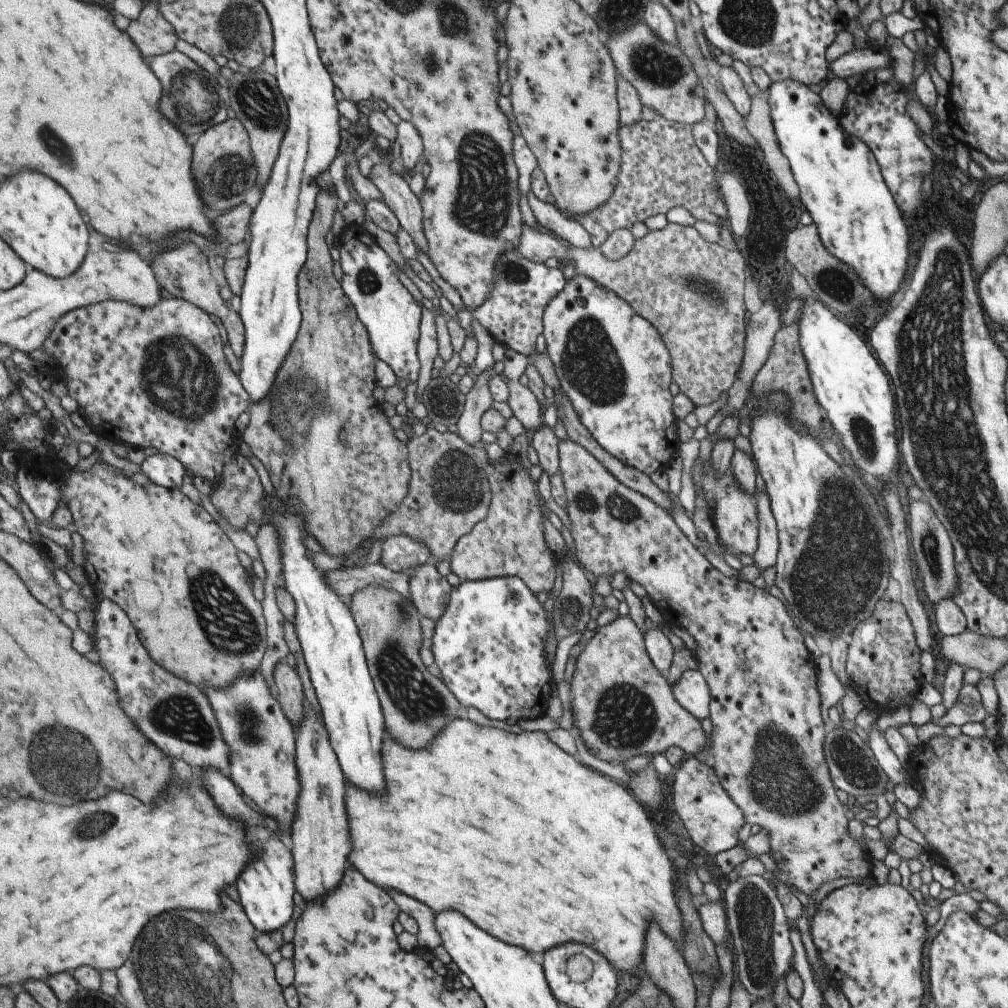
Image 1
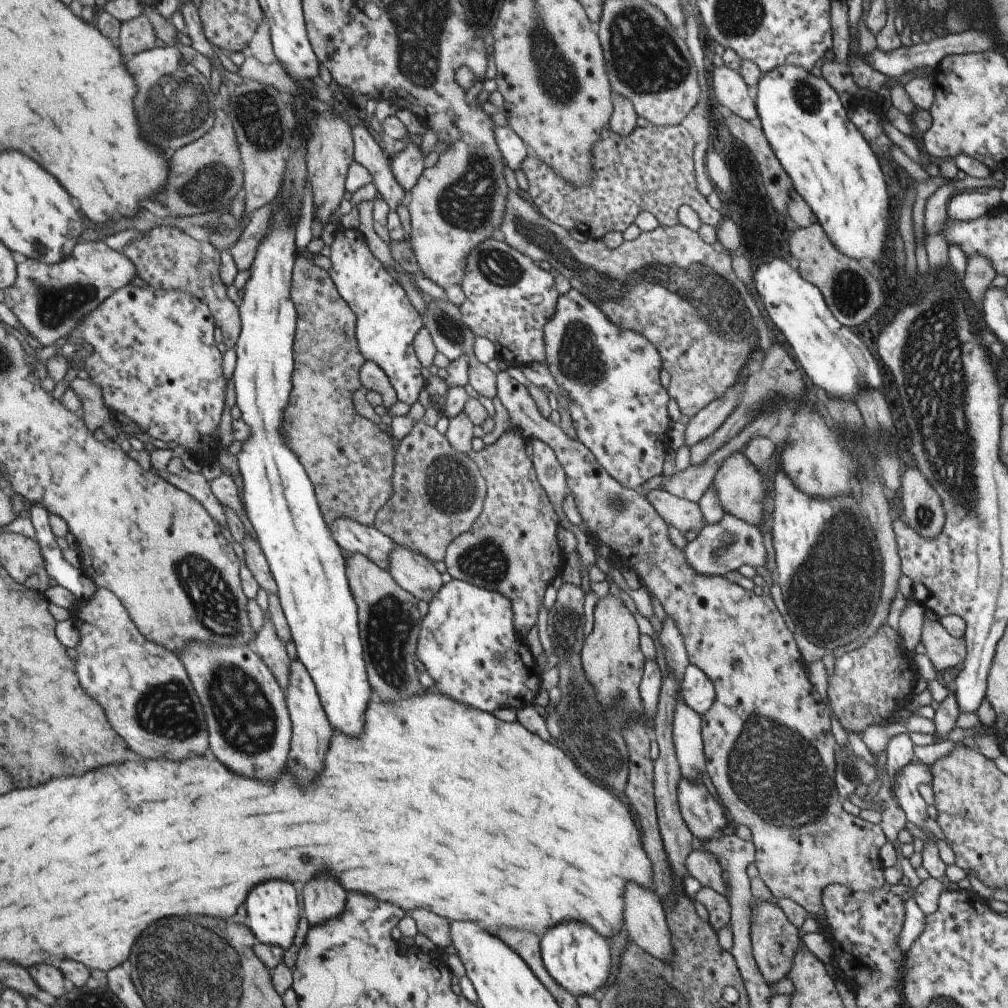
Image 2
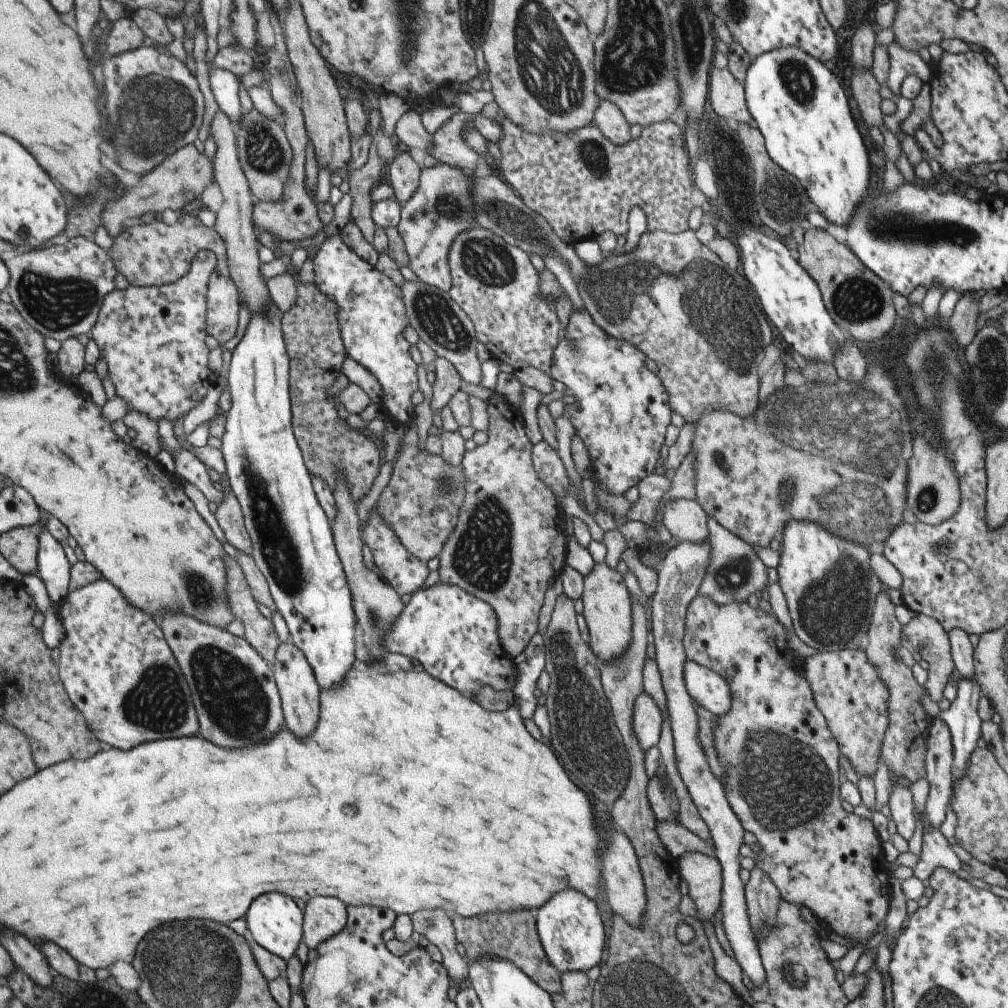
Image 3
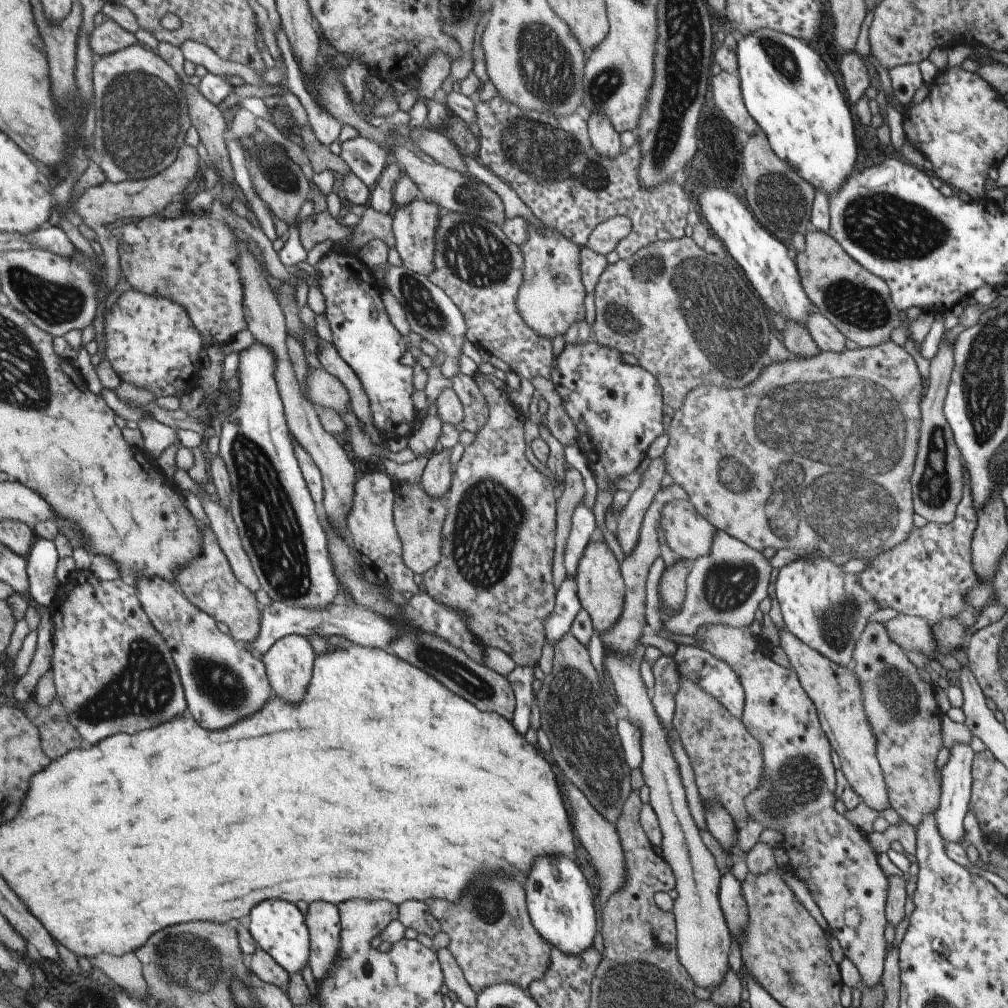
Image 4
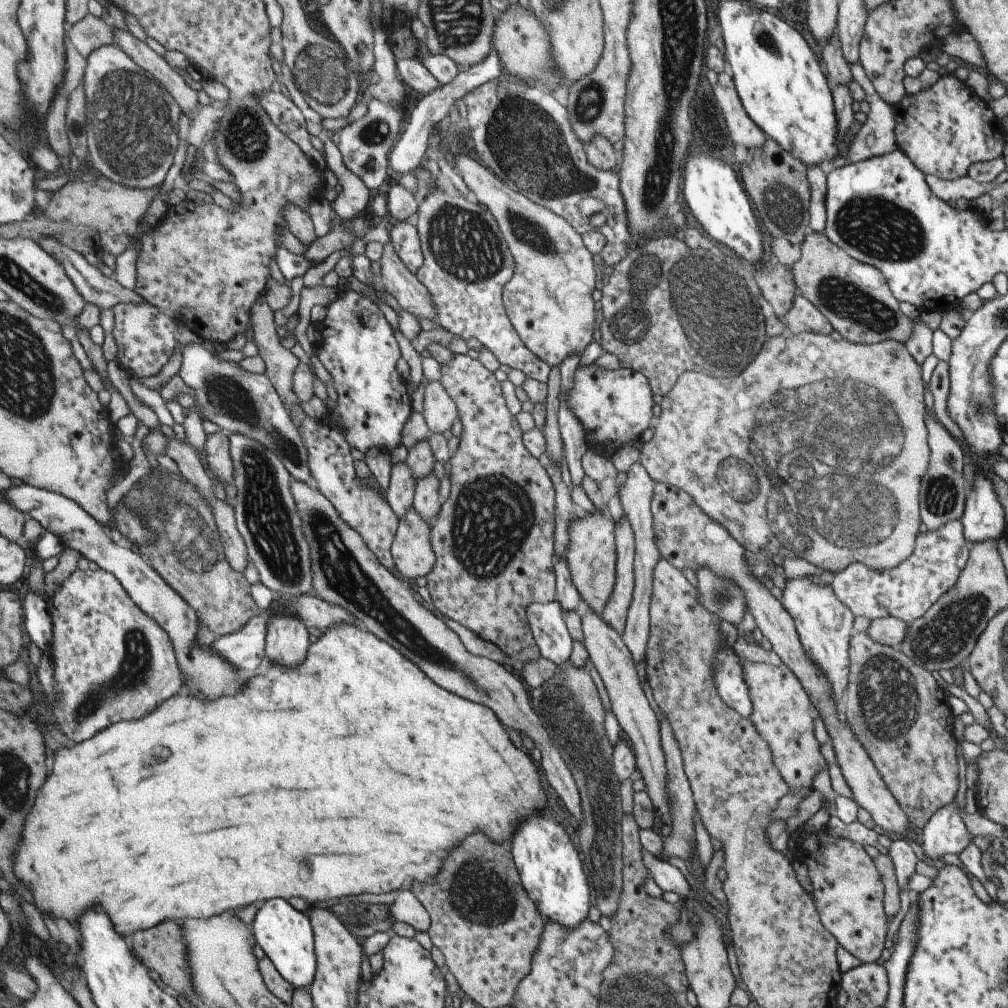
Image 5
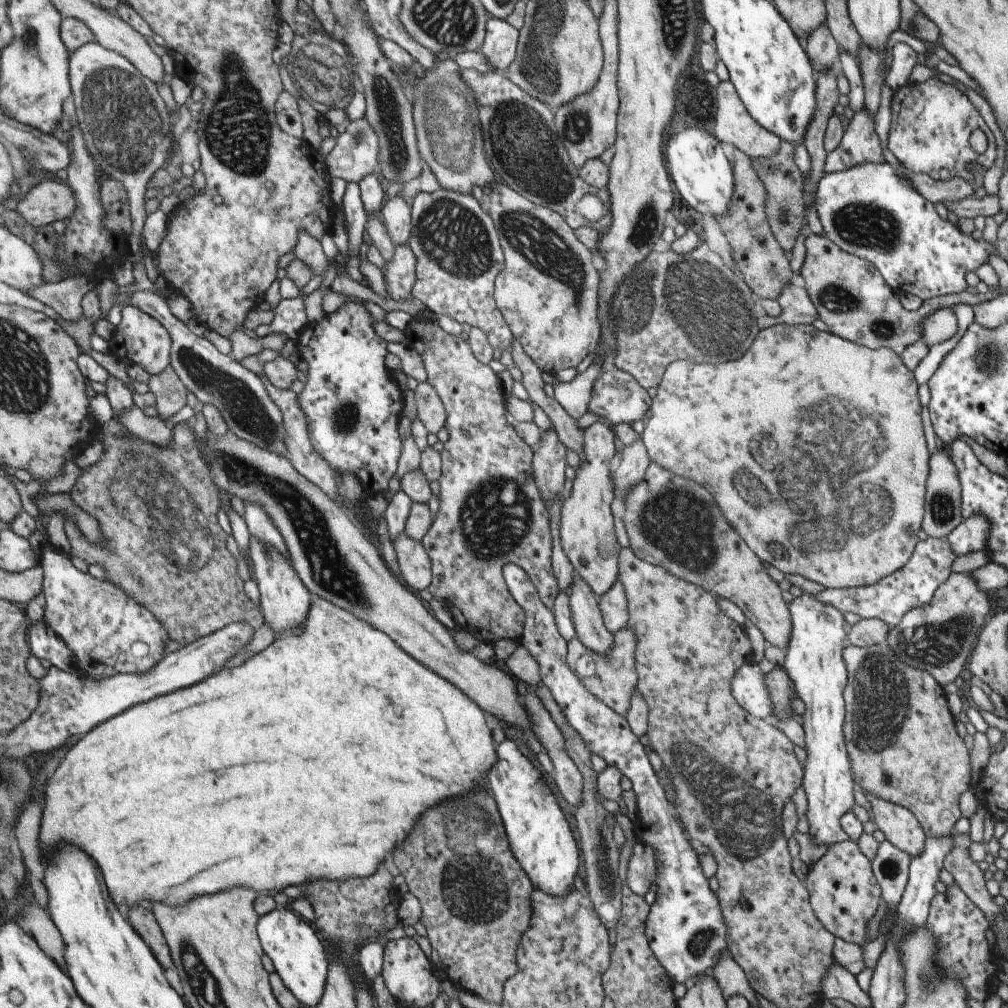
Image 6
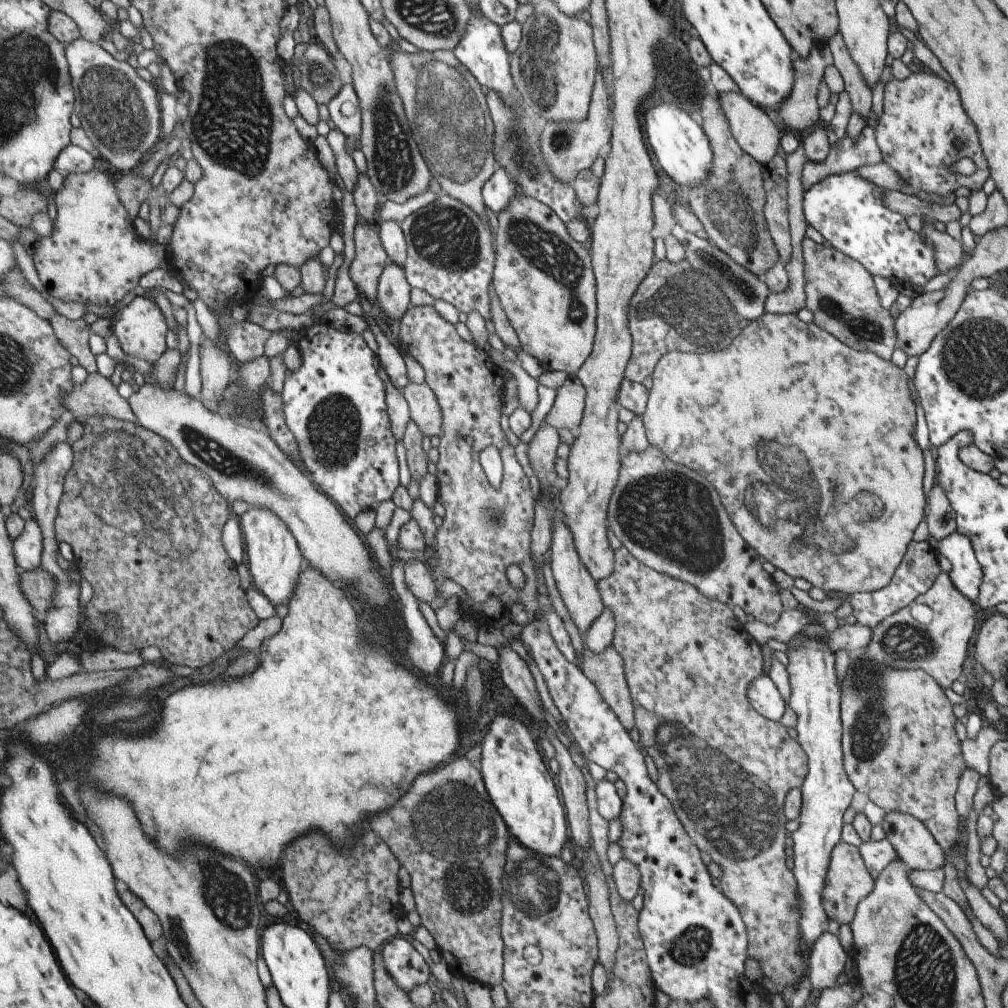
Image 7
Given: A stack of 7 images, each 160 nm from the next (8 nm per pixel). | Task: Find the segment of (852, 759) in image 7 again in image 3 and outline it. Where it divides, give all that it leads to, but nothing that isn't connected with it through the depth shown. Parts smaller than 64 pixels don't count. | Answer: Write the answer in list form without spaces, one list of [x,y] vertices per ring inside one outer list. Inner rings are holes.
[[[881,585],[875,597],[874,607],[868,626],[867,646],[864,648],[867,660],[876,668],[878,677],[884,682],[888,690],[888,725],[884,732],[880,748],[881,758],[887,770],[897,776],[905,776],[910,784],[919,778],[925,777],[924,752],[926,751],[926,738],[931,724],[929,716],[919,707],[917,700],[926,694],[924,687],[916,684],[911,675],[910,668],[895,662],[891,650],[900,643],[900,627],[894,615],[894,604],[887,592],[888,586]]]

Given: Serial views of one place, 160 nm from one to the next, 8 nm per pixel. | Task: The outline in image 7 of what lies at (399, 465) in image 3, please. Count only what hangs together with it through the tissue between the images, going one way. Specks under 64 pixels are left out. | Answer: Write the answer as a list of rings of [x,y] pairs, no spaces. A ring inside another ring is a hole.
[[[409,559],[402,563],[404,583],[417,600],[429,603],[436,600],[435,584],[429,568],[417,559]]]

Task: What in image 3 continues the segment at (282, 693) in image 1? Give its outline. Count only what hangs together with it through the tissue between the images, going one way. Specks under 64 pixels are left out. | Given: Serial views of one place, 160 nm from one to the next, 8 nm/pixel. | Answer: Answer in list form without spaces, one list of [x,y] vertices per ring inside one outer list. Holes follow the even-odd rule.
[[[224,557],[226,570],[226,599],[234,614],[234,618],[241,620],[244,626],[242,637],[250,647],[271,666],[274,662],[279,639],[271,621],[262,616],[257,609],[256,600],[252,597],[249,585],[237,561]]]

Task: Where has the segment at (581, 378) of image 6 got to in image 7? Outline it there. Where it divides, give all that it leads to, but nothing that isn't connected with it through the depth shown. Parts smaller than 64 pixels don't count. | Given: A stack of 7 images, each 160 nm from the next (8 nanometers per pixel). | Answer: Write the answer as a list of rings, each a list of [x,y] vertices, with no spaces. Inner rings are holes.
[[[570,376],[556,388],[553,404],[544,416],[543,422],[557,430],[571,430],[579,426],[585,395],[581,381],[576,376]]]

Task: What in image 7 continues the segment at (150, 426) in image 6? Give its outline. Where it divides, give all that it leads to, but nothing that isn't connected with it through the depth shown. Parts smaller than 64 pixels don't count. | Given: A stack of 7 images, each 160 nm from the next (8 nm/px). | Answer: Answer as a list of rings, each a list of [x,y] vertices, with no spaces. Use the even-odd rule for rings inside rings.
[[[97,372],[88,374],[83,384],[77,384],[77,388],[63,399],[62,405],[74,418],[111,417],[139,425],[128,402],[117,393],[115,382]]]

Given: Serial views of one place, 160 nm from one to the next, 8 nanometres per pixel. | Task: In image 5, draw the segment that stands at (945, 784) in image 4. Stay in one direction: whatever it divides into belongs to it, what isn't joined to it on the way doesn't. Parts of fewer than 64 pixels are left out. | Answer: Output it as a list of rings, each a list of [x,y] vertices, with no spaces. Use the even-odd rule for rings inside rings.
[[[953,799],[950,805],[936,810],[923,825],[921,836],[923,842],[921,846],[917,846],[918,857],[925,864],[939,864],[943,854],[959,854],[959,851],[971,843],[972,837],[974,840],[974,836],[967,832],[965,824],[961,821],[957,802]]]

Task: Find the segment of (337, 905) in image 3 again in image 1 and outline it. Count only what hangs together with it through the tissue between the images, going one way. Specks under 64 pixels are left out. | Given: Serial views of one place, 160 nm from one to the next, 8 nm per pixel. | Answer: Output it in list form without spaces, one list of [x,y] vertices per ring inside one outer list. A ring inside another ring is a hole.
[[[303,704],[303,718],[294,731],[294,750],[295,772],[301,788],[289,838],[295,868],[294,886],[303,902],[315,902],[327,892],[337,890],[345,860],[351,852],[351,838],[347,836],[347,816],[343,810],[343,776],[322,719],[313,714],[309,704]]]

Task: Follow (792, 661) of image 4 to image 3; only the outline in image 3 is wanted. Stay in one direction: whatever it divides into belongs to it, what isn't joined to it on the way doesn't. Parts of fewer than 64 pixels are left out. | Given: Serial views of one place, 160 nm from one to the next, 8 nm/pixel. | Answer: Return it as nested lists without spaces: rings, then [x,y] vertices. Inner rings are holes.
[[[857,646],[838,651],[821,651],[802,659],[805,680],[809,683],[815,706],[825,719],[829,732],[838,744],[838,749],[852,764],[856,774],[872,777],[880,756],[880,748],[888,725],[888,690],[878,677],[876,668],[867,660],[864,649]]]

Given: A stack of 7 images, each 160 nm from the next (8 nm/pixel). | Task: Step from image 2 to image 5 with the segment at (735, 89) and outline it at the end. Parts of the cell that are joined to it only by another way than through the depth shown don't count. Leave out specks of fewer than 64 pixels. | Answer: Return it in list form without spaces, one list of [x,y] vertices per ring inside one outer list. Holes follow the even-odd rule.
[[[725,73],[717,74],[717,80],[712,87],[716,106],[721,110],[723,120],[727,124],[729,138],[734,144],[740,144],[746,149],[759,148],[766,140],[766,134],[755,126],[754,122],[743,110],[737,96],[732,77]]]

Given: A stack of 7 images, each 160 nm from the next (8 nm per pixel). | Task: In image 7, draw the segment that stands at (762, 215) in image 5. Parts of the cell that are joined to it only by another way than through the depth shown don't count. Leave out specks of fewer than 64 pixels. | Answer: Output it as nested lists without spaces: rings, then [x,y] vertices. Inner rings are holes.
[[[775,153],[773,158],[761,167],[762,185],[766,192],[763,209],[766,229],[778,252],[779,261],[786,264],[792,249],[788,231],[786,162],[783,156]]]

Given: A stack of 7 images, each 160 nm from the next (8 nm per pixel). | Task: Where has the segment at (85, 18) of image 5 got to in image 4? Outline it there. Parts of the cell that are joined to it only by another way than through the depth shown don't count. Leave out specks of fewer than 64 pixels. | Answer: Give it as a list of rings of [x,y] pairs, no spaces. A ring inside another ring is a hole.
[[[104,18],[99,26],[94,26],[88,36],[89,46],[96,58],[114,53],[129,45],[134,45],[136,42],[133,33],[119,27],[109,18]]]

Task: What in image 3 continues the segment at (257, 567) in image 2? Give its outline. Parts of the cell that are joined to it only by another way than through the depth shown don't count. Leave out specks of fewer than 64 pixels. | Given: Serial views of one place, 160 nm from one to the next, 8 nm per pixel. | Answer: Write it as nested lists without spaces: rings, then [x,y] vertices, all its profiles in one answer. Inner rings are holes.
[[[223,491],[223,501],[217,505],[214,513],[219,528],[223,531],[227,543],[233,546],[239,553],[250,556],[252,549],[247,530],[244,529],[241,507],[234,494]]]

